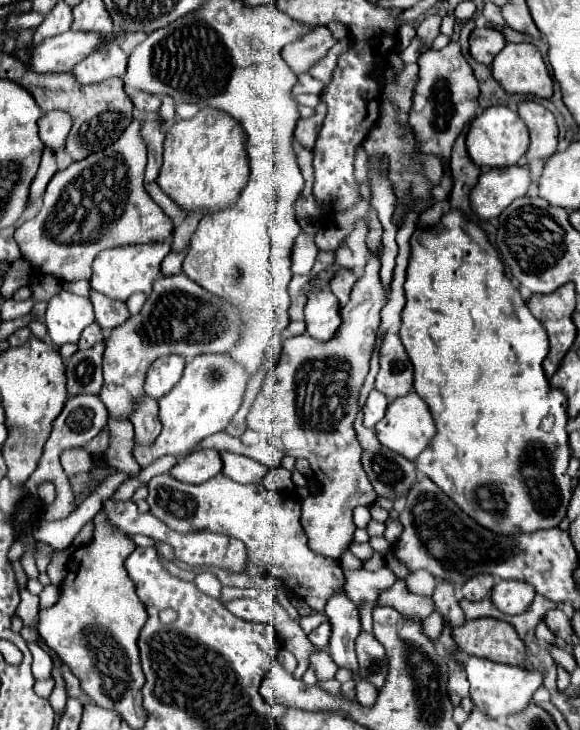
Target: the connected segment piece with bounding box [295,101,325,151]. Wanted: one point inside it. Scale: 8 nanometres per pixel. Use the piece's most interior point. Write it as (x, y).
(307, 130)

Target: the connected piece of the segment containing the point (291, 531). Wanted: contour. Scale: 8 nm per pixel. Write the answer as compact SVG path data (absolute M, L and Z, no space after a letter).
M163 473L163 475L153 477L147 483L147 487L149 487L147 503L151 505L151 513L157 519L161 519L169 529L173 529L177 533L187 533L187 531L223 533L223 535L229 535L229 537L243 541L245 547L247 547L251 563L265 567L271 575L283 579L295 595L305 599L305 603L309 607L323 611L325 605L327 605L327 597L331 597L331 593L343 591L345 577L343 577L343 571L339 569L339 565L335 561L327 561L323 555L311 553L311 549L307 545L307 535L303 533L303 527L301 527L301 521L299 521L301 519L301 501L297 497L295 497L295 501L293 499L287 501L277 491L267 489L261 483L243 485L243 483L231 481L223 473L215 475L213 479L209 479L203 485L187 485L187 483L173 479L169 473Z

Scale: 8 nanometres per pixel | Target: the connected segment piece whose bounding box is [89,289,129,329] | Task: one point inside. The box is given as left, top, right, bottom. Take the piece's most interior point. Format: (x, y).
(109, 314)

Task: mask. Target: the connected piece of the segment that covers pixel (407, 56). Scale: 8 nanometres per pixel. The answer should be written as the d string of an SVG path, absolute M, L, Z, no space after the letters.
M415 37L415 41L409 43L409 49L399 53L399 59L403 61L403 65L409 65L409 63L417 63L417 57L419 57L419 47L421 47L421 41Z

